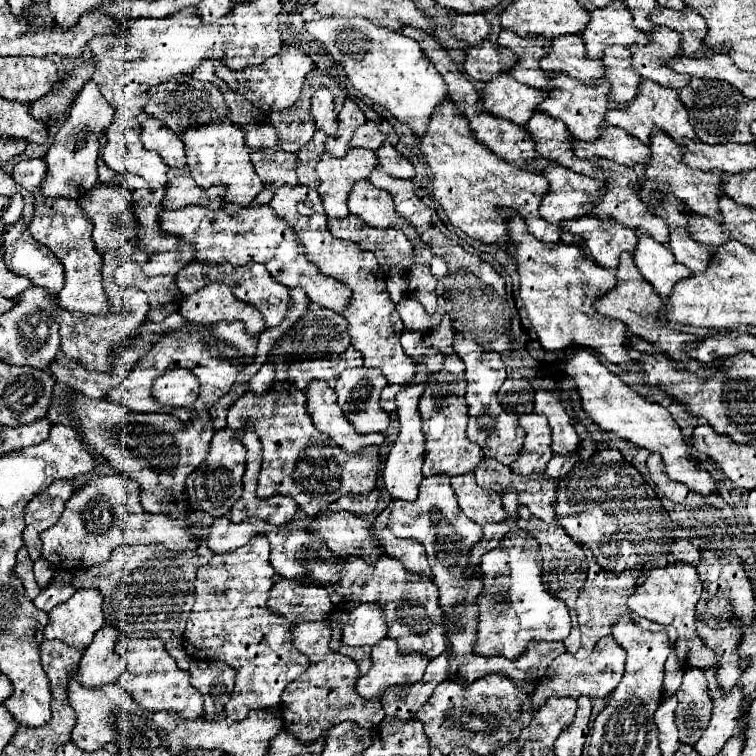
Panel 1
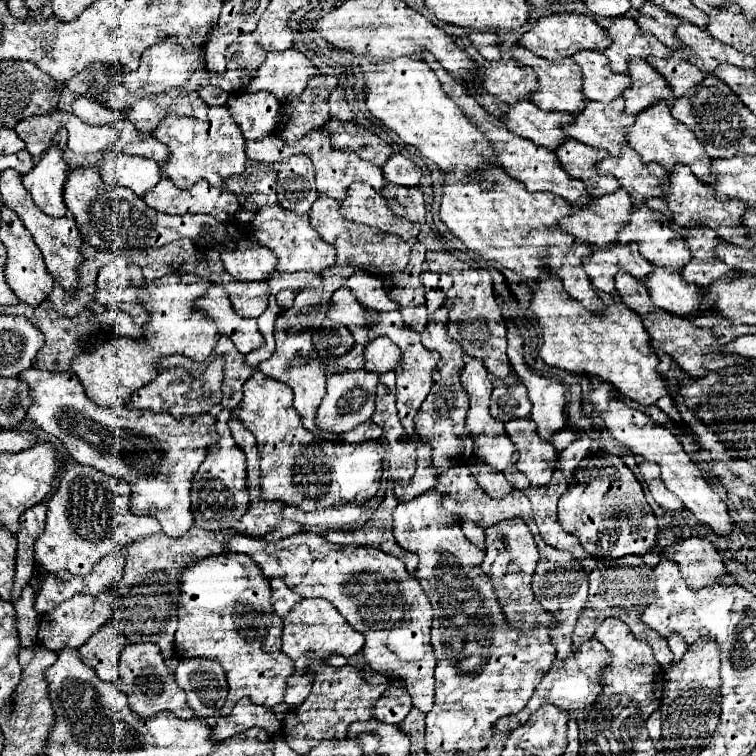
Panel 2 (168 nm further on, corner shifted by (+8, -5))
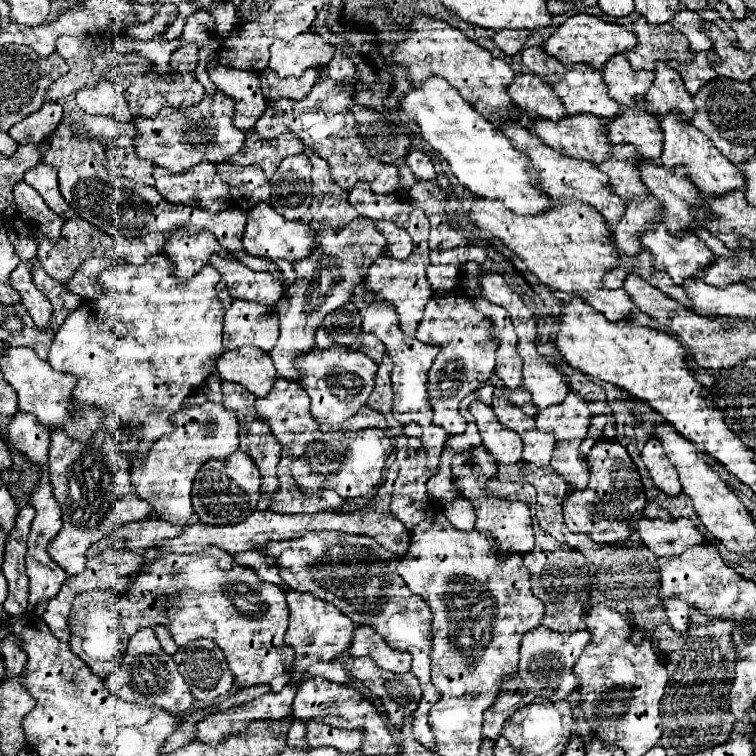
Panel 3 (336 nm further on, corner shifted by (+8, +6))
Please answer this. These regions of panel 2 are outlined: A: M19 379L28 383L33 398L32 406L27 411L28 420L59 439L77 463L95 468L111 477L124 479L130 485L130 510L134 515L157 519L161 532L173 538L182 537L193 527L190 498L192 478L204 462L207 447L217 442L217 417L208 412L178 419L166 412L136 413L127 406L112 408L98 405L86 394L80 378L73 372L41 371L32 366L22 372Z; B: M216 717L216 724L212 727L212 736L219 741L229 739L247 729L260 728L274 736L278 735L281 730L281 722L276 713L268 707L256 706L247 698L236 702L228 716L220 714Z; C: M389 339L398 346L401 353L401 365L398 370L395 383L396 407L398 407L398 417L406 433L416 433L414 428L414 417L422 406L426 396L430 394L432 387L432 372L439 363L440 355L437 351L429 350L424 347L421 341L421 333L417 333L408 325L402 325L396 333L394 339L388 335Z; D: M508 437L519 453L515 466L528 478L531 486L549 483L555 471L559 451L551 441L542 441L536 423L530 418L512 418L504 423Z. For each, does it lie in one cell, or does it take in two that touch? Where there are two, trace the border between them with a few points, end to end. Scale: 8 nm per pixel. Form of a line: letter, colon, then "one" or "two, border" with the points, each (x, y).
A: one
B: one
C: one
D: one

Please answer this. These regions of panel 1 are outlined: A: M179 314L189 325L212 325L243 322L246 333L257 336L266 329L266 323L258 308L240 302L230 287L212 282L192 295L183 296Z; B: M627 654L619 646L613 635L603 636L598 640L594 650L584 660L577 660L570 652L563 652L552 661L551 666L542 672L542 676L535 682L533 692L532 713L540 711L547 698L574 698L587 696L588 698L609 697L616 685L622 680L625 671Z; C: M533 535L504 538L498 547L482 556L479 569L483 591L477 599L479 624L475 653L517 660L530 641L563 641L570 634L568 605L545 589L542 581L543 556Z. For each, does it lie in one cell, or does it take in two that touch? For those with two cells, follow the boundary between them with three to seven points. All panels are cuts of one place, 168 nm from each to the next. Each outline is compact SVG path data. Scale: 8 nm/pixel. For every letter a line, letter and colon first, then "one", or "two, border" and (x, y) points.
A: one
B: one
C: one

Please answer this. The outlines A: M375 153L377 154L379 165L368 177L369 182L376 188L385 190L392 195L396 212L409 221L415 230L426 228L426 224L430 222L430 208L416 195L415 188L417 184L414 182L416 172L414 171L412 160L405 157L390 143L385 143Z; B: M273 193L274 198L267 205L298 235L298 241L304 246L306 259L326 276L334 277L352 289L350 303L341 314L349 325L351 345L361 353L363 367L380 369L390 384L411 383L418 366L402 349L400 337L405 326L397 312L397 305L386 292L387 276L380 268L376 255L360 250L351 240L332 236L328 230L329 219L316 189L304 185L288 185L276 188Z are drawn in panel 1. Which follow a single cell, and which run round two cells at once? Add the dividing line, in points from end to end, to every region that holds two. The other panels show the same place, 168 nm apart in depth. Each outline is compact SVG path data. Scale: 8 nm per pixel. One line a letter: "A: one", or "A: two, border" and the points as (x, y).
A: two, border (379, 164), (394, 177), (407, 178), (413, 181)
B: one

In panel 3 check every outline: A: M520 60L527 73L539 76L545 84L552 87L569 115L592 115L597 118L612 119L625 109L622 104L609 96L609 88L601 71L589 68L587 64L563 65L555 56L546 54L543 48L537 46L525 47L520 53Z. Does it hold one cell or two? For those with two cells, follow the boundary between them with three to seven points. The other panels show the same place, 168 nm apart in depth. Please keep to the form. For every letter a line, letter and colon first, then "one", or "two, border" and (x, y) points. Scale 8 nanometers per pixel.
A: one

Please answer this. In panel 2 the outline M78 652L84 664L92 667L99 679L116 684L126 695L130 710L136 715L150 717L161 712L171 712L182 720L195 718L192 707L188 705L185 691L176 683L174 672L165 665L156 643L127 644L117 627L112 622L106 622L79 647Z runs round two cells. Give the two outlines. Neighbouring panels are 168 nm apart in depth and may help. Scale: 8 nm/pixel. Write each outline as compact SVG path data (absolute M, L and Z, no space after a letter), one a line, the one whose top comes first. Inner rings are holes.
M112 622L104 623L79 647L79 657L94 669L102 681L115 683L119 677L119 660L127 644L124 635Z
M156 643L126 644L119 660L119 677L116 687L126 695L130 710L140 717L150 717L161 712L171 712L182 720L195 718L188 705L185 691L178 686L174 672L165 665Z

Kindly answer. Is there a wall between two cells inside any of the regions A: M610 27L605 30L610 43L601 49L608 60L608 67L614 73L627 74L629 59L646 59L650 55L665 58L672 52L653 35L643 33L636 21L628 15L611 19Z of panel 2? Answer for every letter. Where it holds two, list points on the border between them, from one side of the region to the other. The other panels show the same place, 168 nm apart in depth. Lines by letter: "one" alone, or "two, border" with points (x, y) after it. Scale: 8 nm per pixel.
A: one

